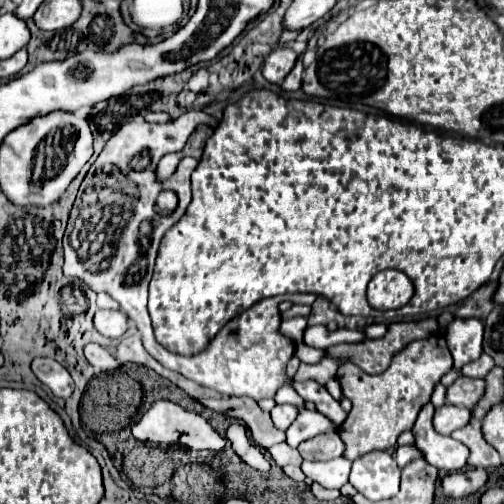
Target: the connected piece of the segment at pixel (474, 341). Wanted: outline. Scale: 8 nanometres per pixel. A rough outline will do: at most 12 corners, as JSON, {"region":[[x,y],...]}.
{"region":[[454,319],[446,327],[458,373],[482,355],[480,319]]}

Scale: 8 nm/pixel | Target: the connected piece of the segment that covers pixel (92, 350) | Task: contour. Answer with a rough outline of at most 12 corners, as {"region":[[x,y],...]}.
{"region":[[100,345],[84,347],[86,359],[96,371],[114,369],[114,357]]}

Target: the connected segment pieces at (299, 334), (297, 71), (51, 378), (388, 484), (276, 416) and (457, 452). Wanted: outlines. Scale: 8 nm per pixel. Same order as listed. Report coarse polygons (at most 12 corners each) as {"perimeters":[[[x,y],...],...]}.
{"perimeters":[[[306,317],[282,319],[280,333],[302,341],[308,327]],[[302,61],[282,81],[282,91],[298,91],[302,83]],[[34,359],[34,375],[56,397],[70,397],[74,383],[54,359]],[[388,451],[352,463],[350,483],[368,499],[398,493],[400,467]],[[276,405],[272,421],[282,431],[292,425],[298,409],[294,405]],[[428,403],[412,427],[416,445],[436,469],[460,471],[468,447],[436,433]]]}

